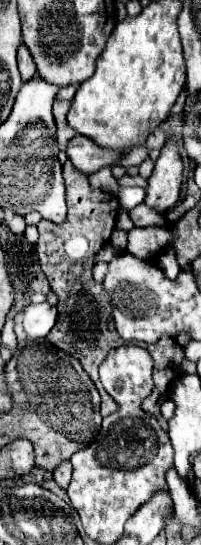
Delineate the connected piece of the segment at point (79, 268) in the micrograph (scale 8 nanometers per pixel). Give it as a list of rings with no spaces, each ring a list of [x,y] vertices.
[[[68,171],[68,183],[66,183],[66,203],[68,203],[68,217],[64,223],[56,225],[50,221],[38,223],[38,259],[40,267],[50,281],[52,291],[60,297],[58,301],[58,323],[46,337],[48,343],[54,347],[62,347],[64,351],[72,353],[86,369],[90,379],[94,381],[100,397],[102,397],[102,417],[112,415],[118,405],[114,399],[104,391],[100,379],[98,379],[98,365],[104,361],[108,351],[112,347],[120,347],[124,341],[118,337],[114,323],[112,323],[112,305],[110,299],[100,283],[92,281],[92,267],[94,267],[94,255],[98,249],[102,249],[110,241],[110,233],[114,229],[114,215],[118,213],[118,201],[110,201],[112,195],[92,189],[88,183],[88,177],[84,173]]]

